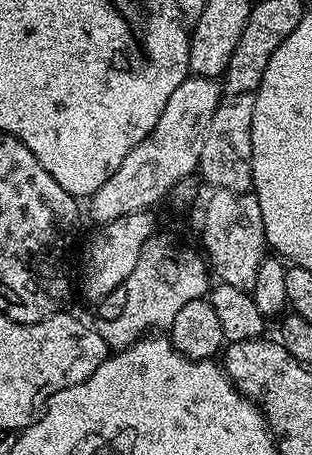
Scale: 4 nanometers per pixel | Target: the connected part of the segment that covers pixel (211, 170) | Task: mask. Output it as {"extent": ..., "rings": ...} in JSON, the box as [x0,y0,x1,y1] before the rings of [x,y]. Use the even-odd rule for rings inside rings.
{"extent":[197,94,254,194],"rings":[[[236,94],[218,103],[216,112],[208,128],[208,140],[204,140],[204,152],[200,152],[200,164],[197,173],[214,190],[231,190],[245,194],[251,189],[250,165],[252,164],[252,112],[254,111],[254,94]]]}

